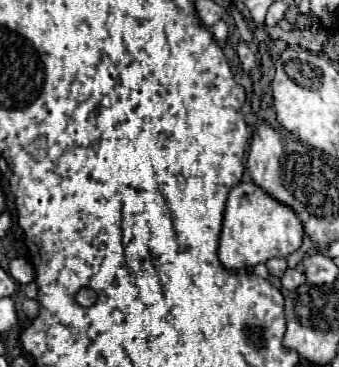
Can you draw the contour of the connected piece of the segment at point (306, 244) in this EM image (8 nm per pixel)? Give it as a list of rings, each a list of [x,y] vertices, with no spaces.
[[[305,235],[300,248],[294,253],[291,253],[289,256],[287,256],[286,260],[288,268],[295,268],[303,259],[306,252],[309,251],[309,247],[312,247],[312,241],[309,236]]]

